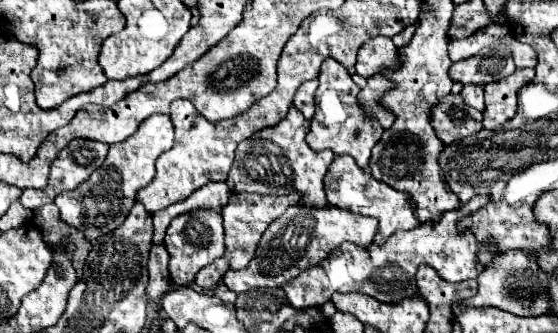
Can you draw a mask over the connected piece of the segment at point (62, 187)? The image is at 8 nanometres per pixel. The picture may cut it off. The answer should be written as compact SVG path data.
M72 139L58 155L56 159L50 163L50 179L48 179L48 187L44 191L36 191L36 189L26 189L22 191L20 203L32 211L36 211L38 207L42 207L44 203L52 203L60 193L64 191L72 191L76 189L80 183L84 183L106 159L108 155L108 145L102 141L90 141L90 139Z

